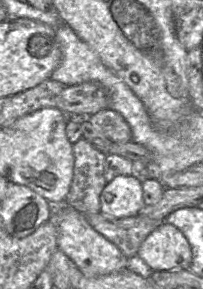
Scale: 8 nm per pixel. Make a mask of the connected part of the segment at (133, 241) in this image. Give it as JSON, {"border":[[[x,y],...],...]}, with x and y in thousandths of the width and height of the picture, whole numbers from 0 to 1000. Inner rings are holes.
{"border":[[[498,734],[414,744],[433,772],[626,893],[670,886],[709,827],[803,768],[744,758],[695,734],[675,747],[596,758],[522,747]]]}

